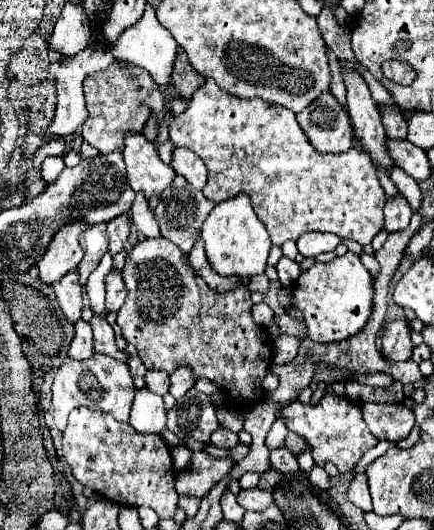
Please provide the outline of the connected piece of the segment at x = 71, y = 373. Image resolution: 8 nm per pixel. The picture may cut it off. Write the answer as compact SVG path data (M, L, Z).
M93 355L85 363L75 363L71 359L65 359L63 365L59 367L55 381L53 381L53 411L55 411L55 423L59 431L65 431L67 427L67 415L75 407L89 407L95 411L105 411L111 413L117 421L127 423L129 421L129 411L133 403L133 395L137 389L145 389L145 379L137 377L133 385L133 377L129 375L127 363L115 361L107 355Z

